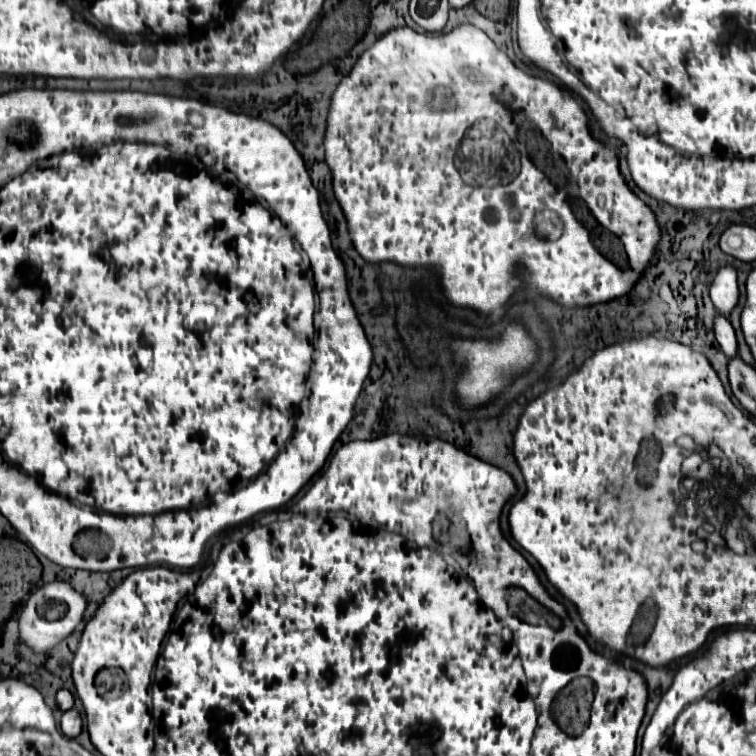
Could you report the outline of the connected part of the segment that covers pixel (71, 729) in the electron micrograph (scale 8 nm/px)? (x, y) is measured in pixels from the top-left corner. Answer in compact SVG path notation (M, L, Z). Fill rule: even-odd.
M70 710L62 714L62 732L70 738L76 738L82 732L82 718L78 714L78 710Z

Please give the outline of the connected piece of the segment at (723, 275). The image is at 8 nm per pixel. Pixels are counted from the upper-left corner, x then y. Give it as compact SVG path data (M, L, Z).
M724 266L718 270L712 288L710 288L710 298L718 310L718 314L728 316L740 298L738 284L736 284L736 270L732 266Z

